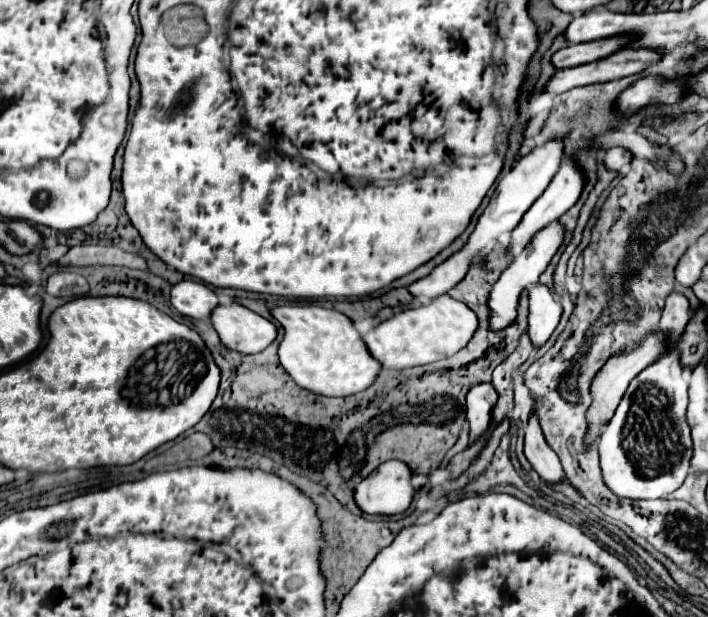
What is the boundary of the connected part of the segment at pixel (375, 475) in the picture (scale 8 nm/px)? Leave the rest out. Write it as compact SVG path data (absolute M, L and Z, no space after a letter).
M383 462L355 488L357 506L367 514L403 514L417 492L411 478L413 470L405 462Z

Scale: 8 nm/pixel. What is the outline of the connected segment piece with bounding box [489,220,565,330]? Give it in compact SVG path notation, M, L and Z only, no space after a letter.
M557 220L549 226L545 226L541 232L537 232L531 242L525 246L525 250L513 260L513 264L501 274L499 282L495 284L495 288L491 290L489 294L489 310L491 310L491 328L493 330L501 330L505 326L509 326L515 316L517 316L517 300L519 300L519 294L523 288L529 288L533 286L539 276L545 272L545 268L549 266L551 258L557 254L557 250L561 248L563 244L563 238L565 238L565 226Z

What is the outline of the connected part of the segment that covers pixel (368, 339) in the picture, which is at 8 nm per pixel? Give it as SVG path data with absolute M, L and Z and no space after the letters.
M445 294L441 296L441 300L433 300L431 304L415 310L405 310L381 322L373 332L365 334L363 340L369 346L371 354L383 364L383 368L405 370L453 356L455 352L469 344L477 326L479 326L477 314L467 304Z

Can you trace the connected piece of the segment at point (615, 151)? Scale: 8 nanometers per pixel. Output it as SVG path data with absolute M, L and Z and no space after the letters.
M619 146L609 148L609 150L605 152L605 158L603 158L603 162L605 162L605 166L607 166L609 170L617 170L617 172L621 172L621 174L625 174L625 172L629 170L631 160L633 160L633 154L631 154L627 148L619 148Z

